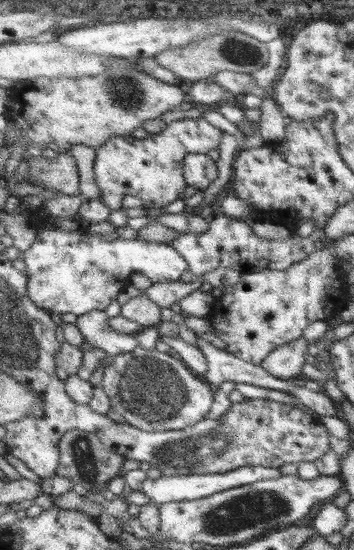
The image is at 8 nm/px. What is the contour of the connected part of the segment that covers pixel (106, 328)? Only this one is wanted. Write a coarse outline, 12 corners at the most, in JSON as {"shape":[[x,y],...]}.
{"shape":[[106,311],[77,323],[88,342],[114,358],[141,346],[137,336],[116,332]]}

